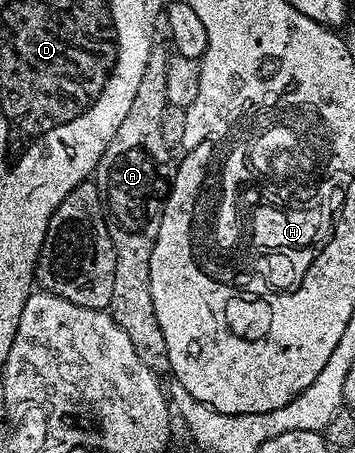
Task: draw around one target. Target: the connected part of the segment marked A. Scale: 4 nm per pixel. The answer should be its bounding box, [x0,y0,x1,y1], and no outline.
[94,46,174,374]

